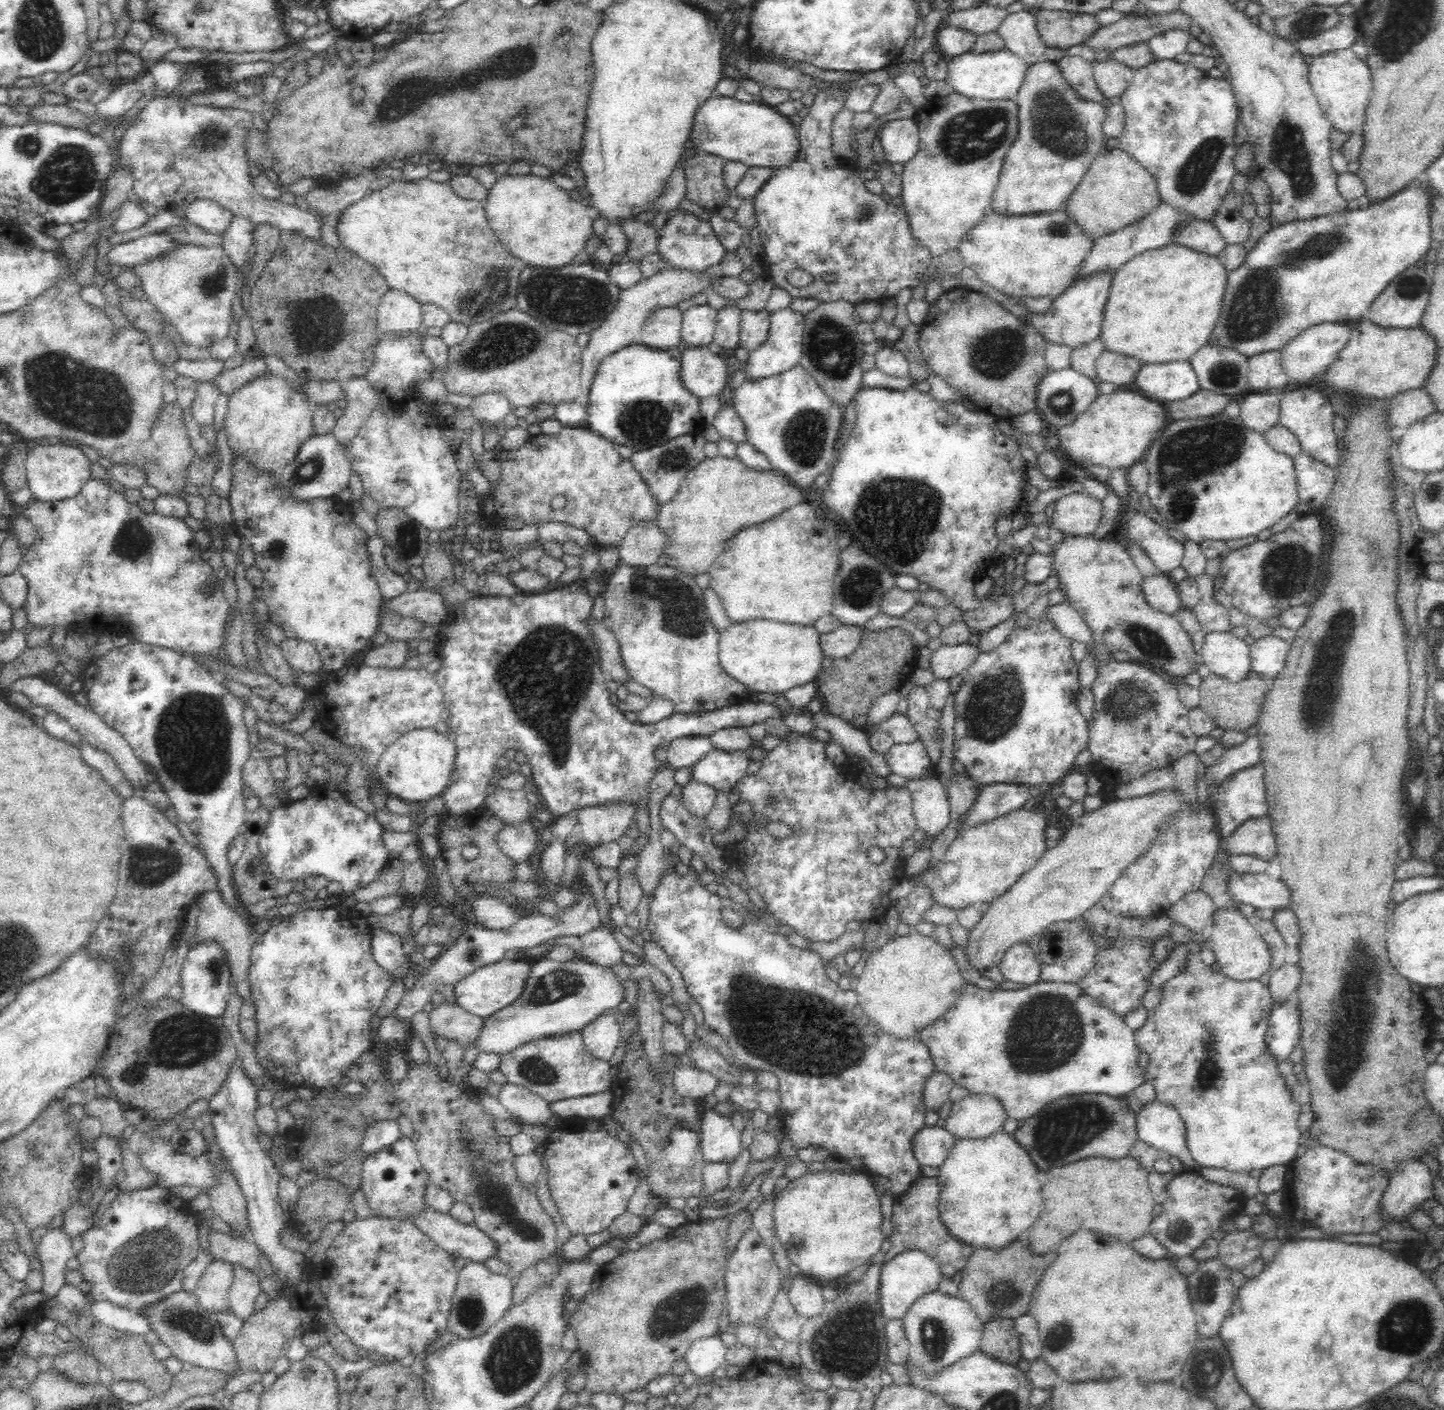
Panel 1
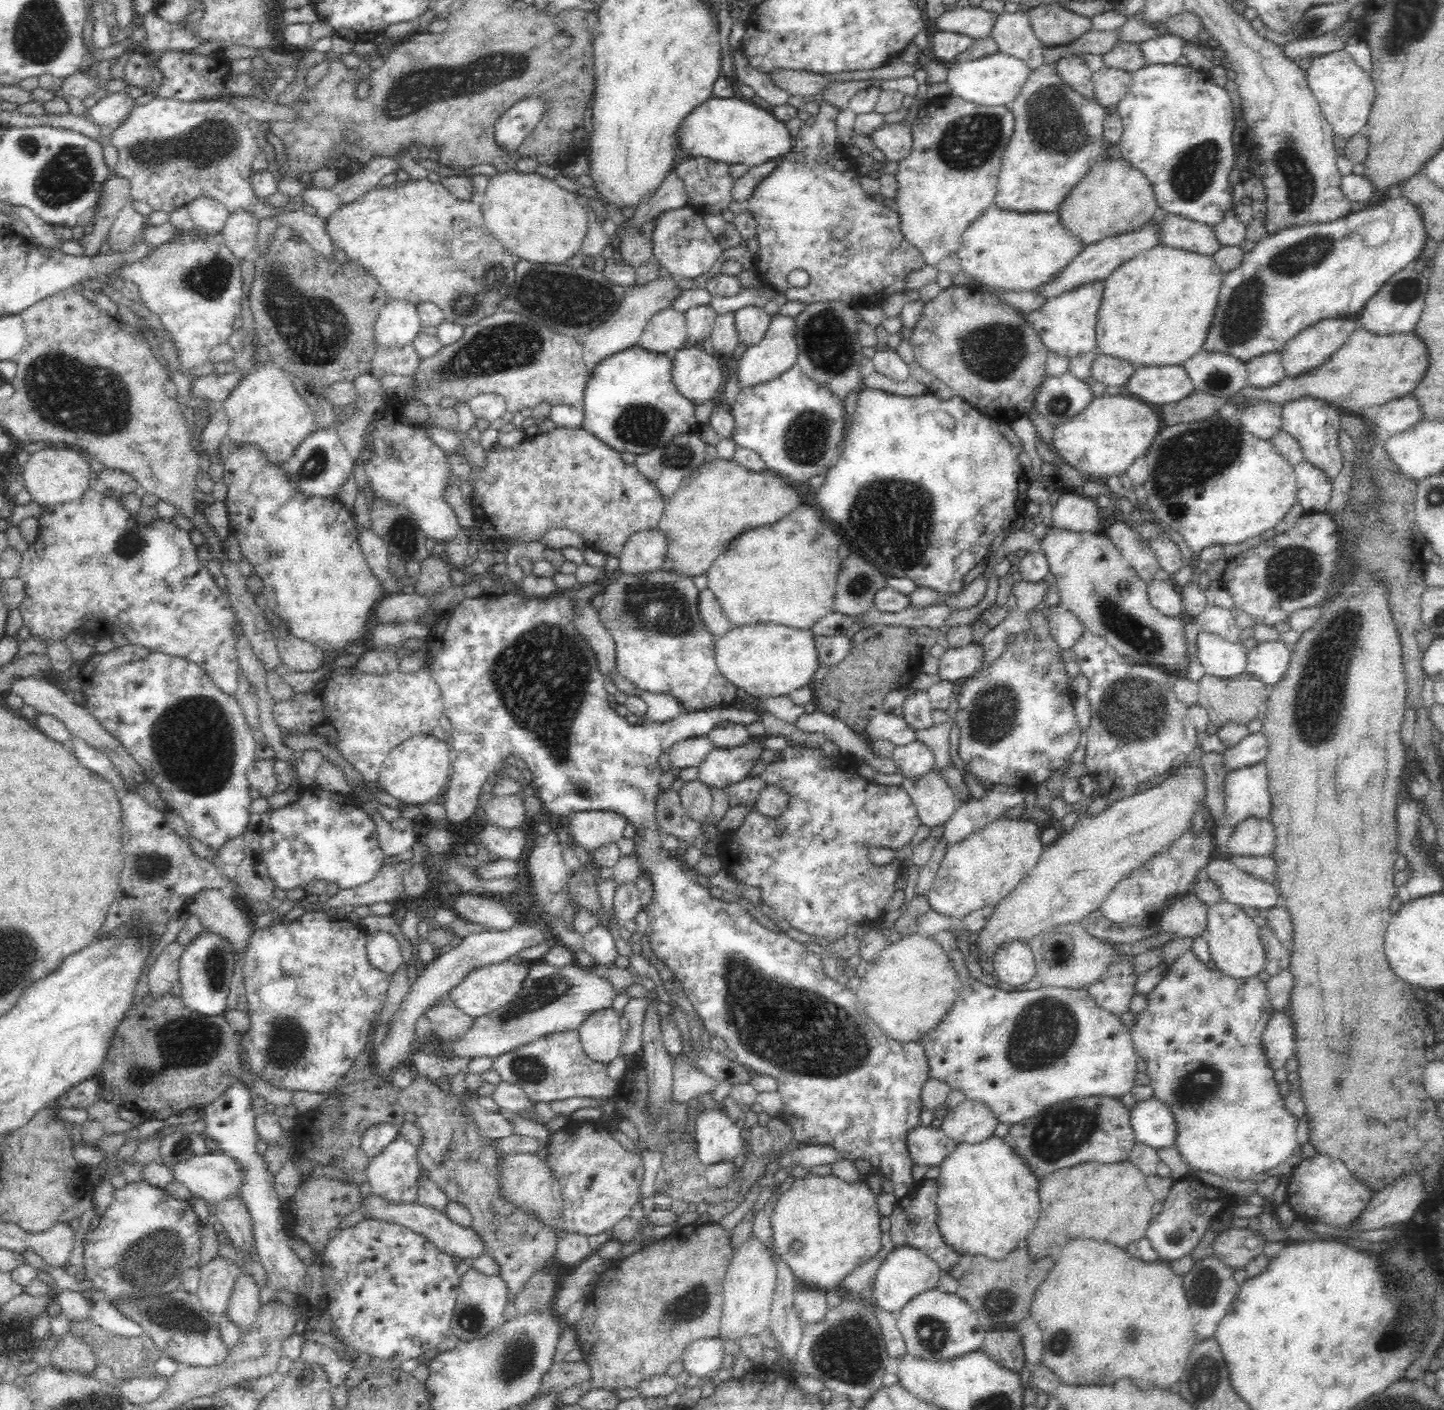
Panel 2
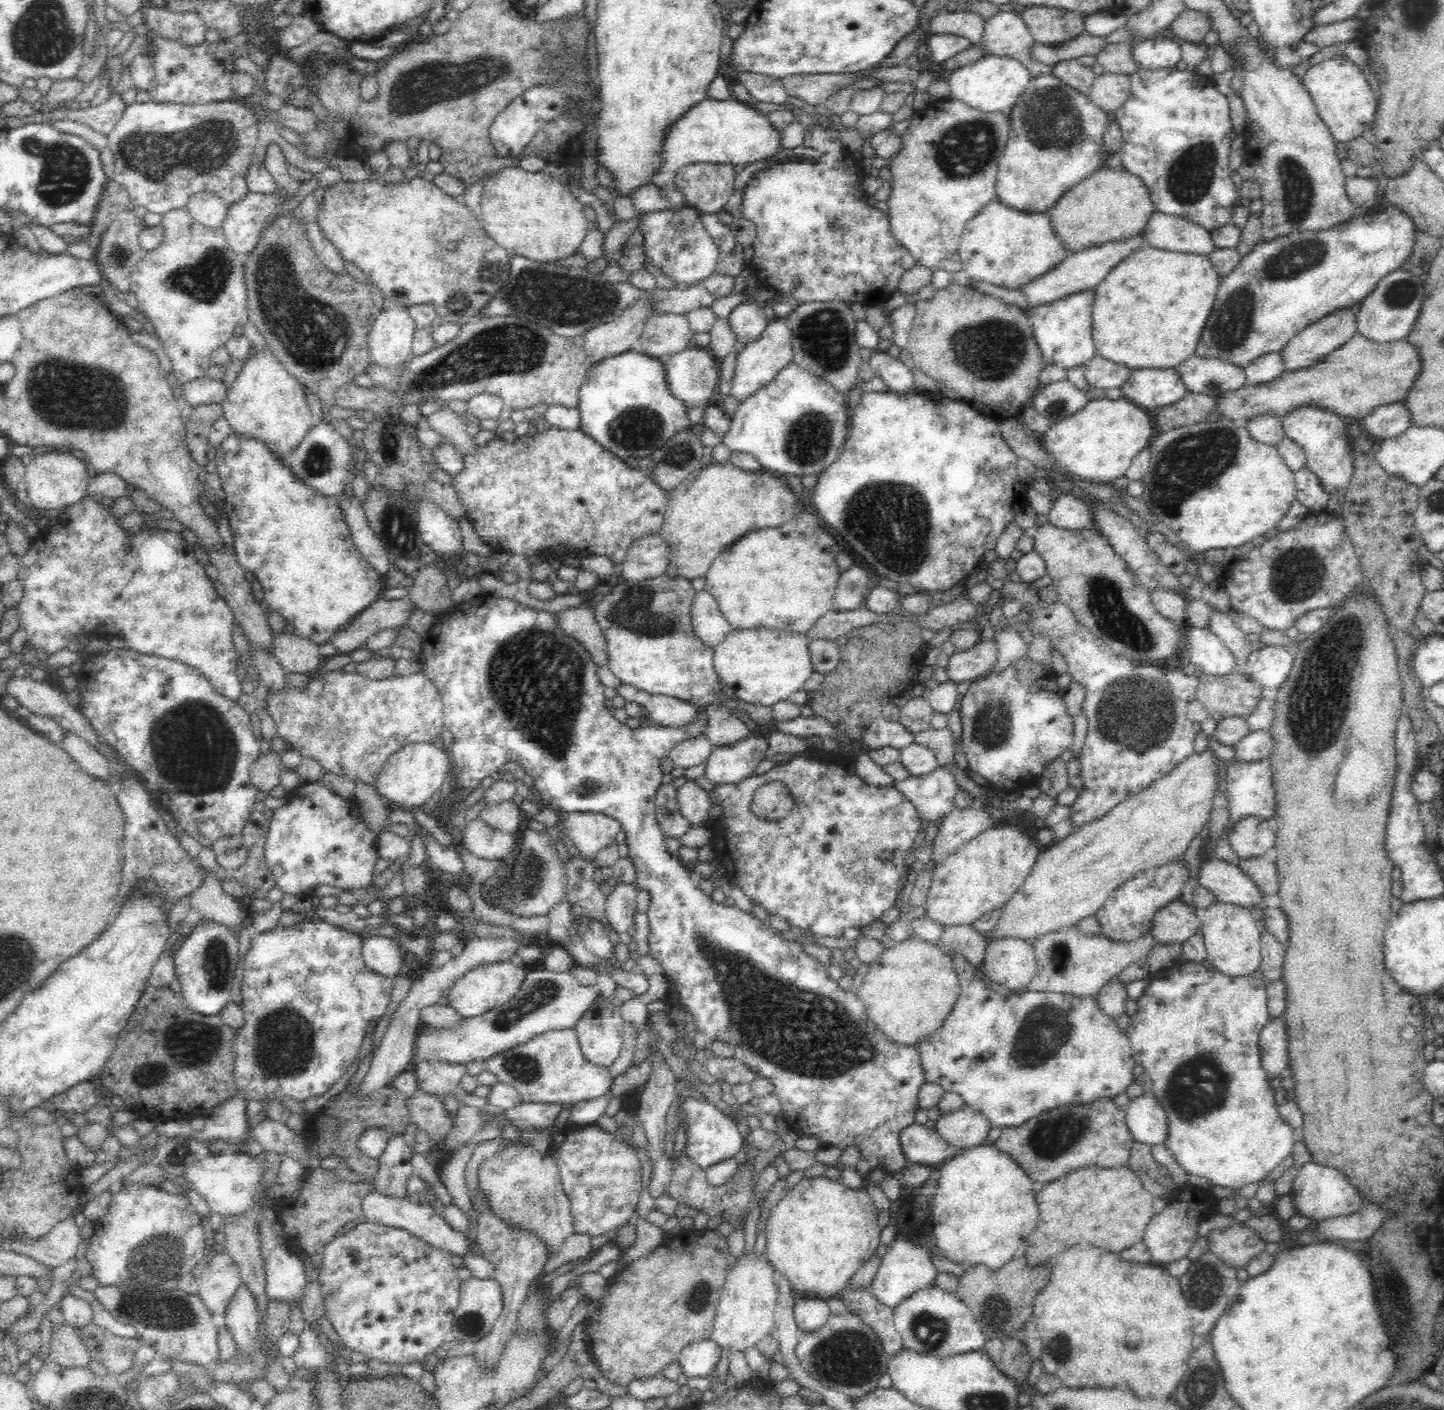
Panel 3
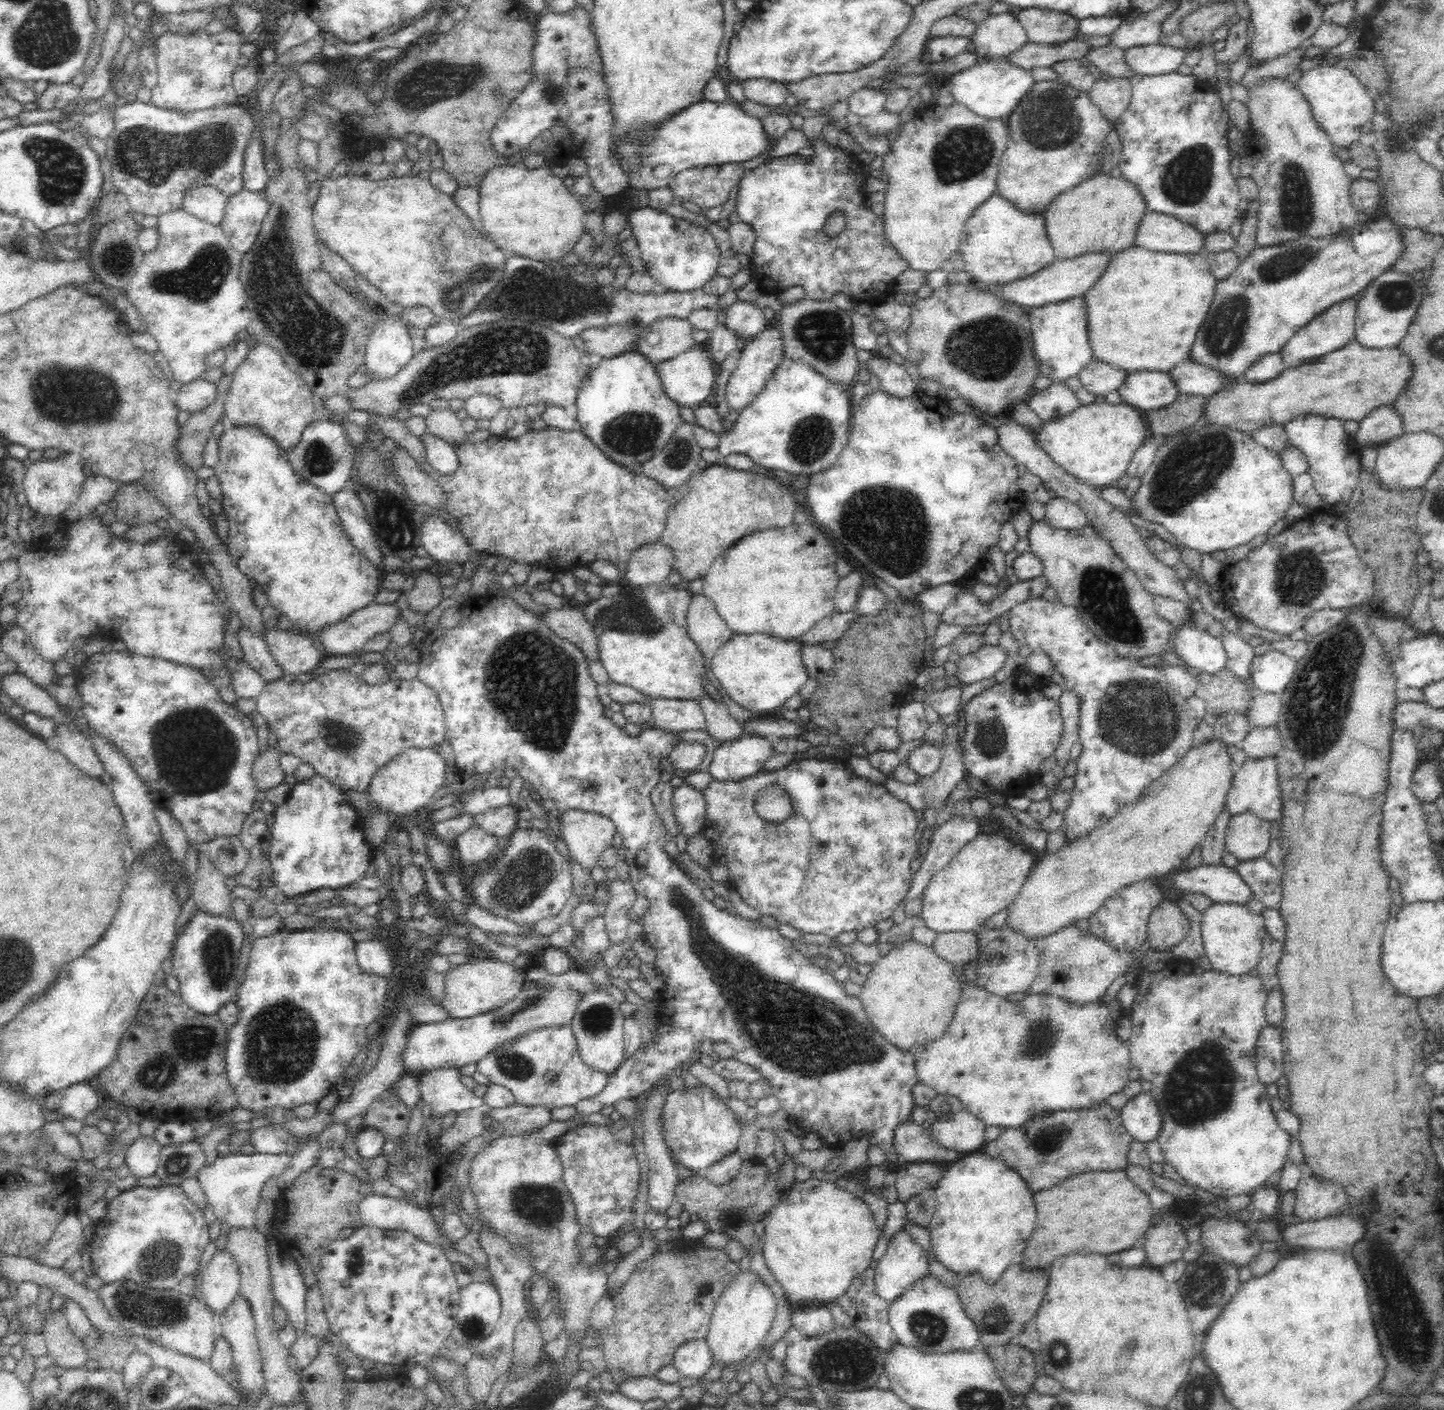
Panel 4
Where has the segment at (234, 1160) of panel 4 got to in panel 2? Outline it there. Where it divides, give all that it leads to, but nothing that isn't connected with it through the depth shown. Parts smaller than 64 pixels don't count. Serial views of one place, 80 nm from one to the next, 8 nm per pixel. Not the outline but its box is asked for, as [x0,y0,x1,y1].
[153,1152,241,1206]

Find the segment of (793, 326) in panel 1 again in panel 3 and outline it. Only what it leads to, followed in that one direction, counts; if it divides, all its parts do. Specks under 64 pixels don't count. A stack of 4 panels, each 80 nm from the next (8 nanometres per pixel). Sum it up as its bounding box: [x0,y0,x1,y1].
[730,318,794,402]

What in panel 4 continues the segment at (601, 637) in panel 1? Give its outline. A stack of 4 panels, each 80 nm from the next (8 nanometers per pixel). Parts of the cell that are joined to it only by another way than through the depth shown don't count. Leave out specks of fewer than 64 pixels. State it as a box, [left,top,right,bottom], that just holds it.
[543,603,601,662]

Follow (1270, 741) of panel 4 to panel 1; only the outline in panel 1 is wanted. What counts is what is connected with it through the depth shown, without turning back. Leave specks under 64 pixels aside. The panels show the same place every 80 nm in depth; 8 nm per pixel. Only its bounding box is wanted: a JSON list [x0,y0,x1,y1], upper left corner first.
[1204,735,1260,786]

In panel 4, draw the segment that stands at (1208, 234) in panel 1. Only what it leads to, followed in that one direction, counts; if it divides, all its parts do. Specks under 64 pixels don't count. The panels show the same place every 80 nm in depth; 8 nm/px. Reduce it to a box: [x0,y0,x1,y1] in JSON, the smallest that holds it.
[1135,211,1206,254]

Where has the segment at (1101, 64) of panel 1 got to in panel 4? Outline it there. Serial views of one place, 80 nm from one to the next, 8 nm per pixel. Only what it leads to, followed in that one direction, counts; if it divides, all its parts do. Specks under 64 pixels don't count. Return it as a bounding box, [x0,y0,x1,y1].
[1087,76,1131,123]

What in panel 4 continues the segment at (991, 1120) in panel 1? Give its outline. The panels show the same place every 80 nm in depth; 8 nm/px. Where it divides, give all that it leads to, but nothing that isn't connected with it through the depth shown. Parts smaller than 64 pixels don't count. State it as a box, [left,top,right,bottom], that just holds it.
[931,1109,986,1154]

